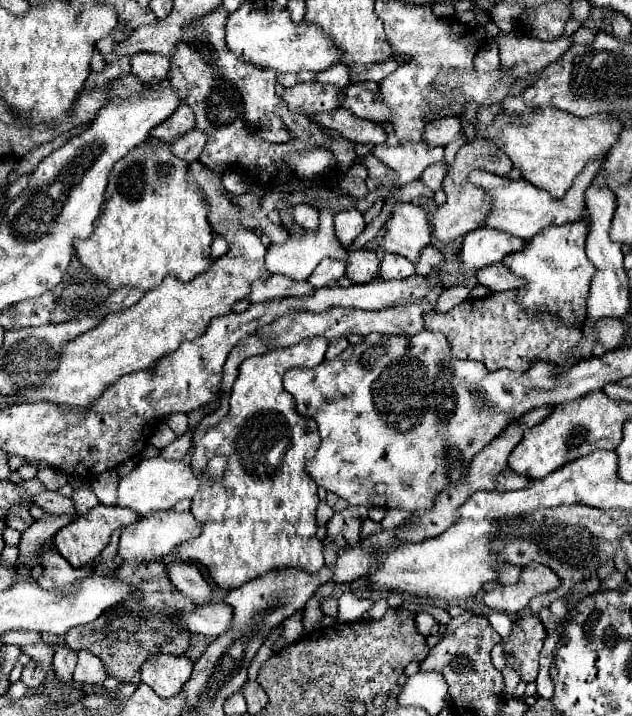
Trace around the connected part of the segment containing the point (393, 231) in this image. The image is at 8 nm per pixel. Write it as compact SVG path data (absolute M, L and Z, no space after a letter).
M394 195L392 199L392 217L386 223L382 237L382 249L386 253L402 255L414 265L420 259L424 247L432 241L432 227L428 215L422 207L412 203L400 203Z

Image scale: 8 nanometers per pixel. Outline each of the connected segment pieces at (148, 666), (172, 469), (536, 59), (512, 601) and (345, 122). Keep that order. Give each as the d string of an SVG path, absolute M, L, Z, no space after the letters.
M152 655L140 669L142 683L146 683L158 697L174 697L190 679L194 663L188 657Z
M152 457L140 461L136 469L132 469L128 475L122 475L118 479L118 507L134 509L140 517L152 513L152 511L164 511L172 509L182 499L192 499L194 493L202 481L192 473L192 467L188 467L186 461L170 461L164 457Z
M498 35L498 49L500 49L500 61L504 69L510 73L522 73L522 71L542 71L546 65L558 61L566 47L572 45L570 37L560 37L556 41L540 41L526 35Z
M532 563L522 569L520 581L516 585L508 585L508 587L498 585L496 589L484 593L482 603L494 611L518 613L528 607L532 597L540 593L548 593L558 585L560 585L560 579L556 577L556 573L552 573L552 569L540 563Z
M336 109L330 113L318 113L314 117L320 125L338 131L342 137L346 137L352 143L370 143L370 145L380 145L386 143L386 131L368 119L360 119L352 115L346 109Z

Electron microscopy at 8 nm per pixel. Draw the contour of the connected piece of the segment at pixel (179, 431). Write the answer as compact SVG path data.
M174 413L172 417L166 417L166 423L168 423L168 427L170 427L178 437L188 431L188 417L182 415L182 413L180 413L180 415Z

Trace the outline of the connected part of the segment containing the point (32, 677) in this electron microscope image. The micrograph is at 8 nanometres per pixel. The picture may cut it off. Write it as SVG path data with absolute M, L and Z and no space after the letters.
M30 661L26 667L24 667L24 671L22 671L22 683L34 693L34 691L38 691L40 687L42 687L42 683L44 683L44 671L40 669L40 665L36 665L34 661Z

